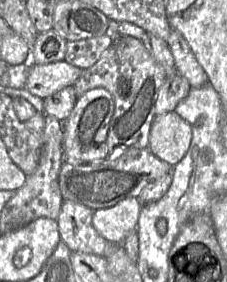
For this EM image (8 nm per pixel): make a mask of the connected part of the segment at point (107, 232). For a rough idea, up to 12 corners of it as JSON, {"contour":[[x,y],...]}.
{"contour":[[125,198],[93,211],[92,225],[123,245],[136,230],[142,204]]}

